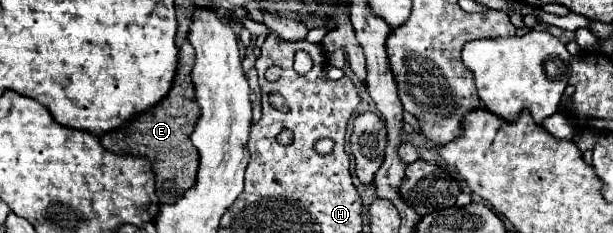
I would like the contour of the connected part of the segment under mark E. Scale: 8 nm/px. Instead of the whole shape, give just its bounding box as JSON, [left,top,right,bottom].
[99,37,199,203]

